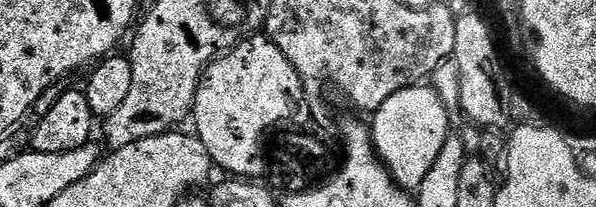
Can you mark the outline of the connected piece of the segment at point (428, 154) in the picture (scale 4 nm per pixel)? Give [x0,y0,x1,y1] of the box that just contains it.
[370,83,450,191]

